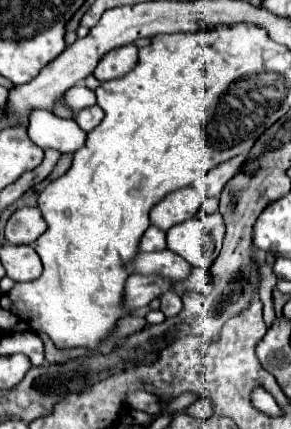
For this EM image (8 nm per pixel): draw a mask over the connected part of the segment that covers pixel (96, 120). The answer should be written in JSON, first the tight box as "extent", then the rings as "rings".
{"extent":[74,105,104,133],"rings":[[[94,105],[94,107],[88,107],[88,109],[82,109],[74,119],[76,119],[76,123],[80,125],[80,129],[82,131],[86,131],[86,133],[90,133],[96,125],[100,125],[100,121],[102,121],[102,117],[104,117],[104,113],[102,113],[102,109],[98,107],[98,105]]]}

